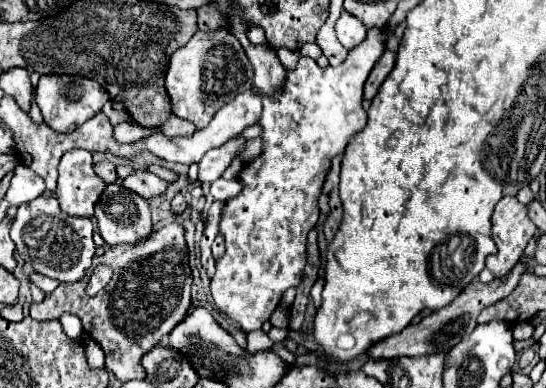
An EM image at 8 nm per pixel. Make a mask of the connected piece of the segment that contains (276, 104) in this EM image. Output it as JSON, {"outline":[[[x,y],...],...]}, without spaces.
{"outline":[[[386,26],[382,28],[370,28],[368,30],[368,36],[366,40],[362,40],[354,50],[348,52],[348,58],[338,64],[338,66],[326,66],[326,68],[320,68],[316,64],[316,60],[308,58],[308,56],[302,56],[298,60],[298,66],[292,68],[292,70],[286,70],[286,80],[280,88],[274,90],[272,96],[266,96],[262,94],[262,116],[260,116],[260,126],[262,126],[262,154],[256,156],[254,160],[250,160],[248,164],[244,164],[244,168],[238,172],[238,182],[242,184],[242,192],[230,200],[226,200],[224,208],[222,208],[222,218],[220,218],[220,232],[222,236],[226,238],[226,254],[216,260],[216,274],[212,278],[212,298],[214,298],[214,304],[218,306],[220,312],[224,312],[226,316],[230,316],[232,320],[236,320],[244,332],[252,332],[252,330],[260,330],[262,324],[270,318],[270,314],[276,310],[282,294],[288,290],[288,288],[296,288],[300,282],[302,282],[302,276],[304,276],[304,266],[306,266],[306,236],[308,232],[316,226],[318,222],[318,216],[320,216],[320,206],[318,206],[318,198],[322,194],[322,186],[326,182],[326,174],[330,172],[330,164],[332,164],[332,158],[336,156],[342,156],[344,150],[346,150],[346,142],[350,142],[358,132],[362,132],[362,128],[368,124],[368,114],[362,106],[364,102],[364,82],[372,70],[372,66],[376,64],[376,60],[382,56],[382,52],[386,50]]]}

